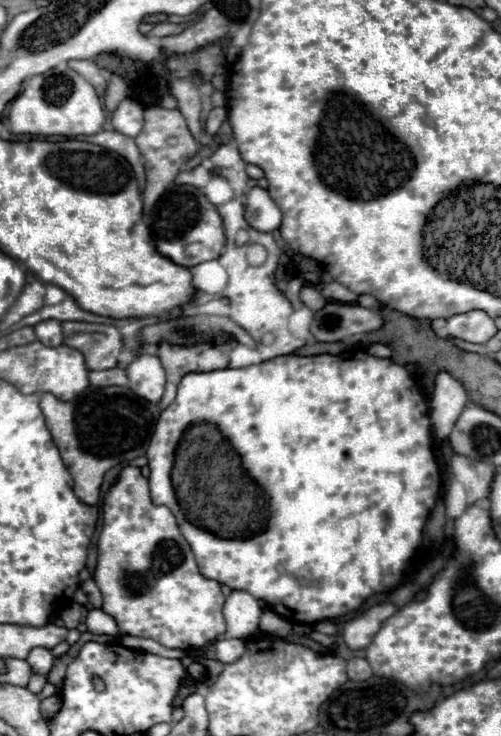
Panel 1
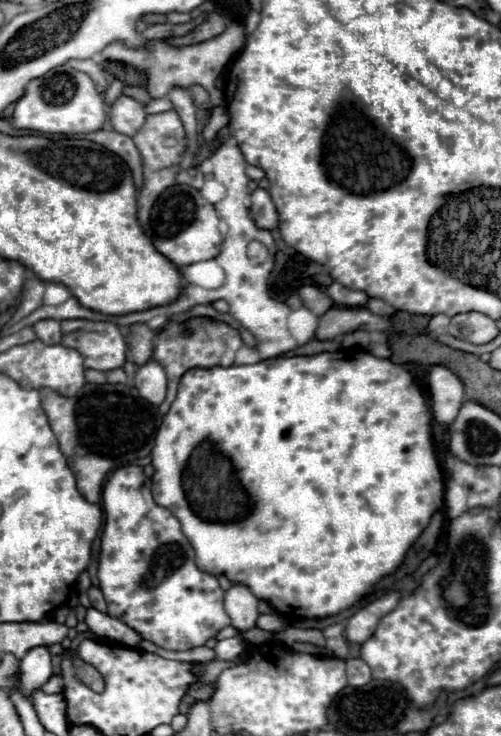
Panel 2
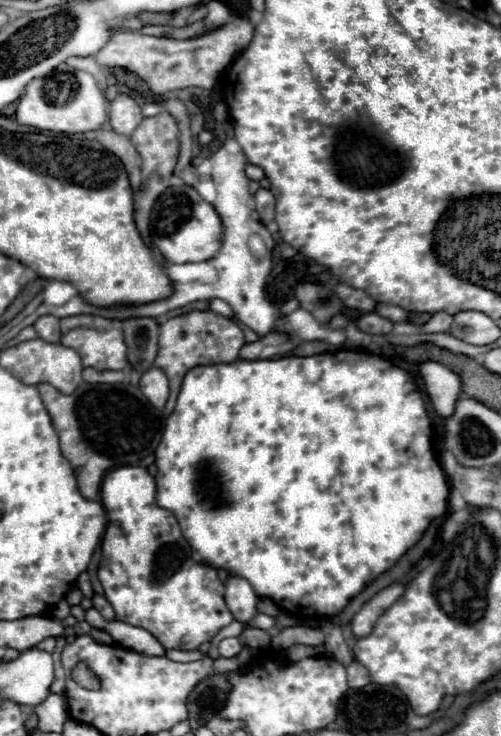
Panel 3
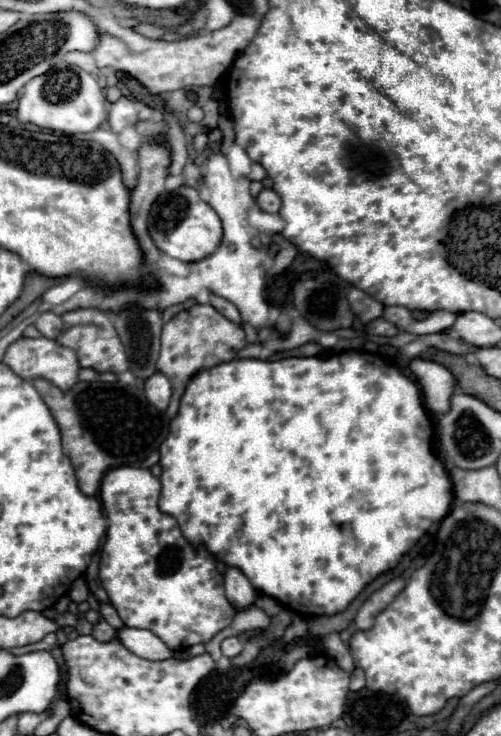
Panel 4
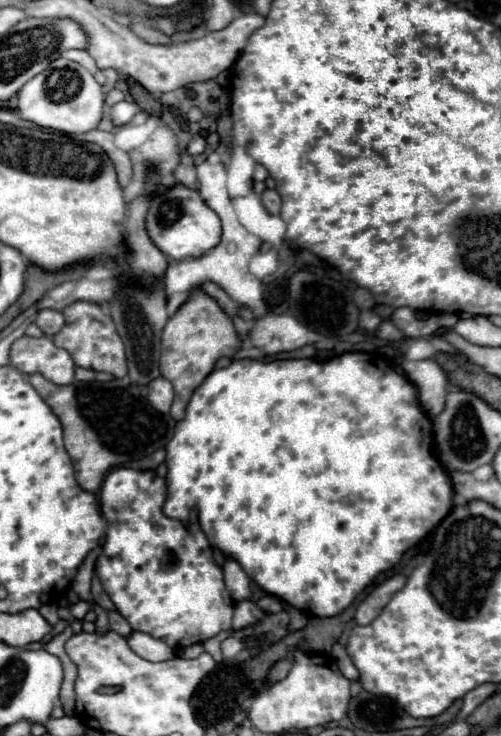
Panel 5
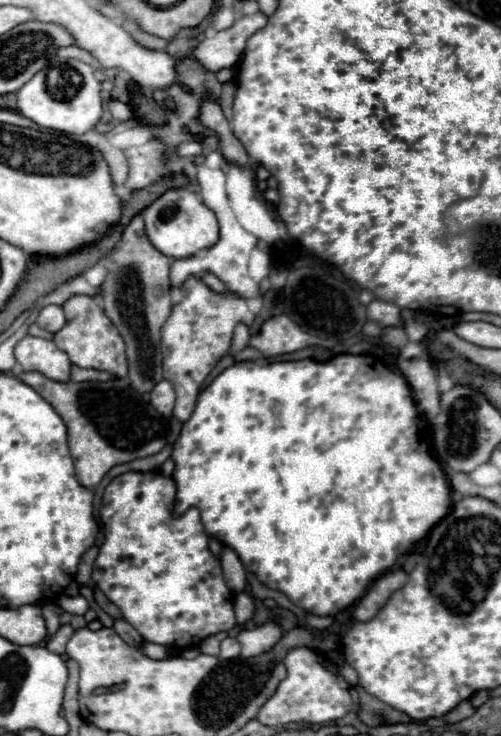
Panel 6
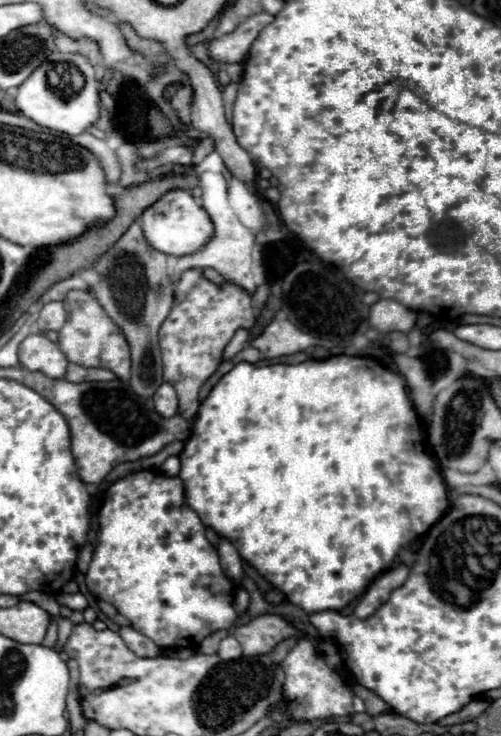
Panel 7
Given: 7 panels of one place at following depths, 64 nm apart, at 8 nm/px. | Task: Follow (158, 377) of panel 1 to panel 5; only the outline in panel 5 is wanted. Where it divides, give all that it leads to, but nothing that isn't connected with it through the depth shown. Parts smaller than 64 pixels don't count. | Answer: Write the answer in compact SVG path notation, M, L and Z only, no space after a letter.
M166 378L152 380L152 384L148 386L148 400L160 414L168 414L172 400L174 400L172 384Z

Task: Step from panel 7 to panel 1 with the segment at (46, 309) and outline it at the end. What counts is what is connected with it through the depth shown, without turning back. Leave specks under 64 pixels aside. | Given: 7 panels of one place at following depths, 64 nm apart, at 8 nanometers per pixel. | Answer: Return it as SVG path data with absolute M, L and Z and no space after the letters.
M44 320L34 326L34 332L36 332L36 338L44 346L60 346L62 344L62 328L60 328L58 320Z

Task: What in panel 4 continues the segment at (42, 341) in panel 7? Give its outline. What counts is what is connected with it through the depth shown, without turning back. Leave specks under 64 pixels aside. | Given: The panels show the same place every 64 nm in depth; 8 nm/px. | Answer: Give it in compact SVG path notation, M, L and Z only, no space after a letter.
M20 338L16 340L4 356L4 364L8 364L20 378L24 380L34 380L34 378L46 378L52 384L56 384L60 390L68 390L72 388L72 384L76 384L78 380L78 370L80 364L76 360L76 354L70 348L64 348L60 344L56 344L50 338Z

